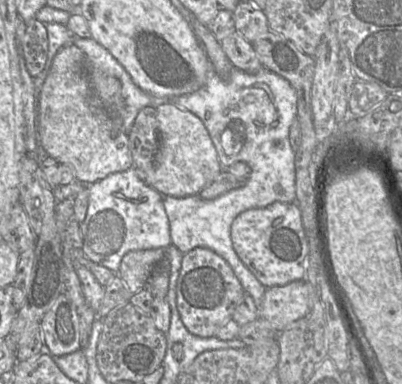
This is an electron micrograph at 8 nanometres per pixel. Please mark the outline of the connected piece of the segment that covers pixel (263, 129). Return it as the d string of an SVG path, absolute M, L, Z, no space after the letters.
M63 24L45 25L48 34L48 54L44 69L34 78L36 149L34 153L30 153L30 156L38 161L39 166L48 157L39 139L39 98L54 56L66 45L77 46L91 65L121 82L124 100L121 131L124 134L129 134L138 112L147 106L156 108L161 104L171 103L195 114L206 127L222 168L228 168L242 161L249 165L251 174L243 186L213 200L202 199L199 195L184 198L164 196L163 205L169 220L171 244L183 254L196 247L208 248L218 254L231 267L244 292L252 297L258 309L266 287L236 254L230 230L234 219L243 211L264 208L274 202L293 203L296 199L295 152L289 142L289 129L297 116L295 89L286 79L265 68L254 74L233 68L227 78L220 77L210 69L205 85L199 90L169 98L155 97L136 86L124 67L94 39L77 37Z

